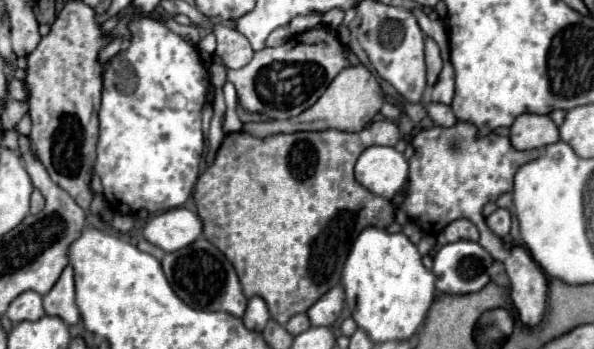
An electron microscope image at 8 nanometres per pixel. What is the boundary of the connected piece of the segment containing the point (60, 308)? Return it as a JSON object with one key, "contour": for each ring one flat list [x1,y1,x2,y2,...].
{"contour":[[70,265,62,271,56,285,44,295,44,311,48,315,58,315,68,325,78,323,80,313,74,299,74,275,70,271]]}

